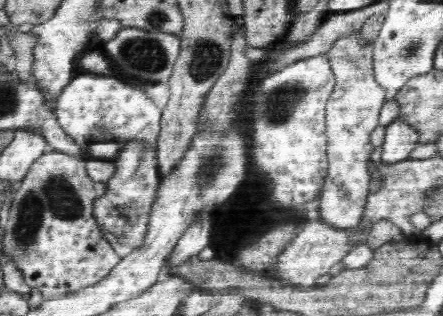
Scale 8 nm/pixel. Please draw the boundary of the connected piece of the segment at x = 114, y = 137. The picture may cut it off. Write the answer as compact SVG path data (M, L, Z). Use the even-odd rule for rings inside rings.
M79 71L59 94L53 109L58 123L77 145L95 142L126 143L141 141L145 147L156 146L162 110L141 87L129 86L117 76Z

